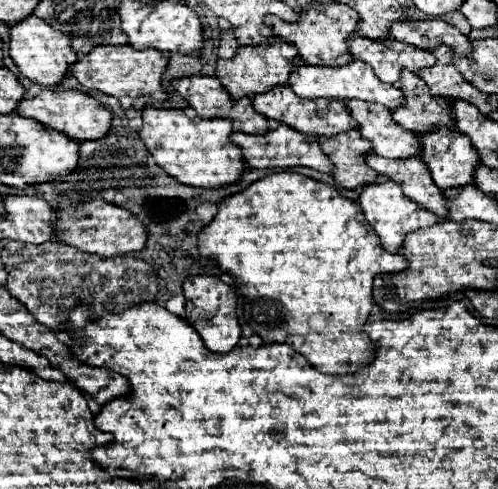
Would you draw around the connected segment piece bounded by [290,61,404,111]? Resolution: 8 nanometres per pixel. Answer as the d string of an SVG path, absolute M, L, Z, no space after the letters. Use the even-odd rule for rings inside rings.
M352 61L344 67L316 67L316 65L302 65L300 69L296 69L290 75L290 87L292 91L302 97L302 99L318 99L318 97L326 97L326 99L362 99L362 101L374 101L380 103L384 107L398 109L400 105L404 105L404 93L400 89L396 89L394 85L382 83L372 67L364 61Z

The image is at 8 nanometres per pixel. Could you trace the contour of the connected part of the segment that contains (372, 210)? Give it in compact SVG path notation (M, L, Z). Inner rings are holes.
M380 181L380 183L372 183L366 185L362 189L360 195L360 205L364 211L366 221L374 227L374 231L380 237L380 245L388 251L388 253L398 253L398 249L404 243L404 237L416 229L424 229L424 227L432 227L434 223L438 223L438 217L434 213L430 213L428 209L422 209L420 205L416 205L414 201L410 201L408 197L404 197L402 189L398 183L394 181Z

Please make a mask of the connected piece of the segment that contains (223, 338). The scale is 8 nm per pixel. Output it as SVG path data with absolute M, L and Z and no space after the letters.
M196 275L184 281L186 295L186 321L198 331L206 349L216 353L228 353L240 341L240 325L236 315L236 291L222 279L212 275Z

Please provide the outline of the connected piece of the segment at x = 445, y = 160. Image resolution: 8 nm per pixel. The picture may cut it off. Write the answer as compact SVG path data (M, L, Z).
M440 127L438 131L420 135L420 143L422 143L420 157L430 167L432 179L440 189L464 187L464 185L474 183L474 171L480 165L480 155L466 135L462 135L460 131L450 131L446 127Z

